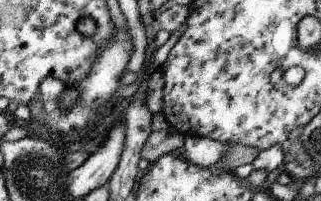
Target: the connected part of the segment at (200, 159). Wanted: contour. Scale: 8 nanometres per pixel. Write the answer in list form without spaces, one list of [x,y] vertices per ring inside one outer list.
[[[189,137],[181,148],[182,157],[192,165],[198,167],[213,167],[223,155],[229,145],[199,137]]]

